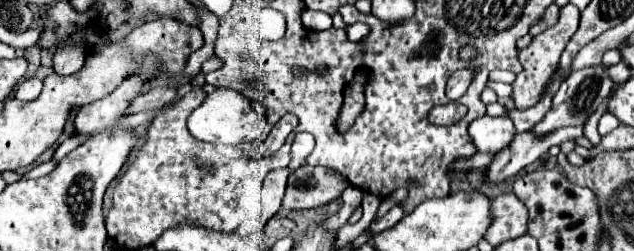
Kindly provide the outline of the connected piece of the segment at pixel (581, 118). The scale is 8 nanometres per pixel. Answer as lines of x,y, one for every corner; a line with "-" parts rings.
596,65
596,67
588,67
584,71
576,71
576,75
570,75
558,89
558,93
552,99
552,107
550,111
544,115
542,121
538,121
530,133
544,137
552,131
558,131
562,127
568,125
586,125
588,117
600,107
600,103
610,95
610,89
614,87
614,83
608,79
608,75
604,73
606,65

